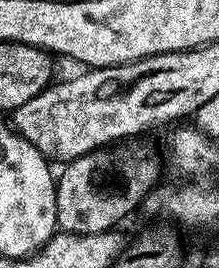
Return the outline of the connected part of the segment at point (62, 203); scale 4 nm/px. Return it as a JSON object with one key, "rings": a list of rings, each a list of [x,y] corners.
{"rings":[[[105,147],[95,149],[81,157],[67,162],[64,169],[59,170],[56,183],[56,223],[59,231],[76,232],[90,235],[92,232],[115,230],[118,219],[129,211],[134,211],[139,201],[161,180],[160,169],[156,161],[144,149],[116,149],[120,147]]]}

